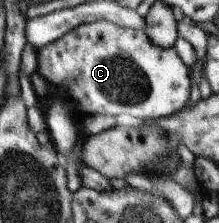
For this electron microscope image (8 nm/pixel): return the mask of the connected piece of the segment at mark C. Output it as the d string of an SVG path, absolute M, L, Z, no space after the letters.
M107 20L78 25L63 37L38 50L38 72L48 81L51 89L58 89L63 95L67 91L69 97L75 95L73 99L67 100L75 103L75 109L81 116L116 117L127 113L135 119L143 119L144 122L168 116L189 103L192 84L189 70L179 58L174 46L160 48L153 45L144 30L131 29Z

